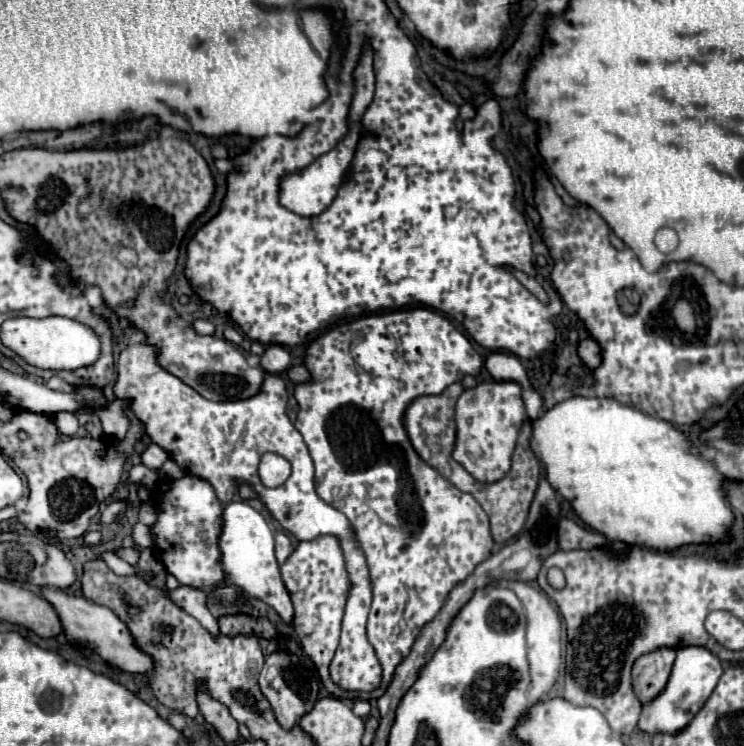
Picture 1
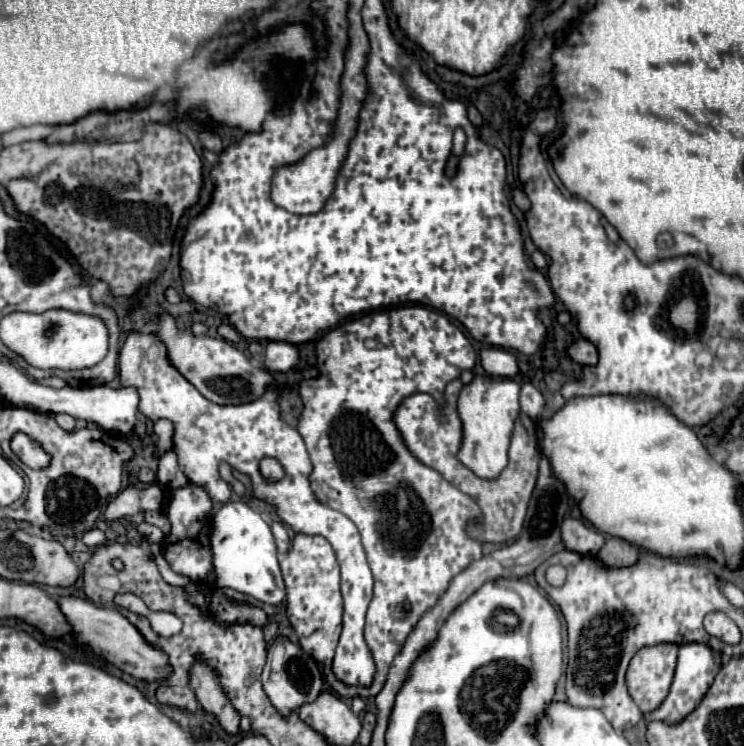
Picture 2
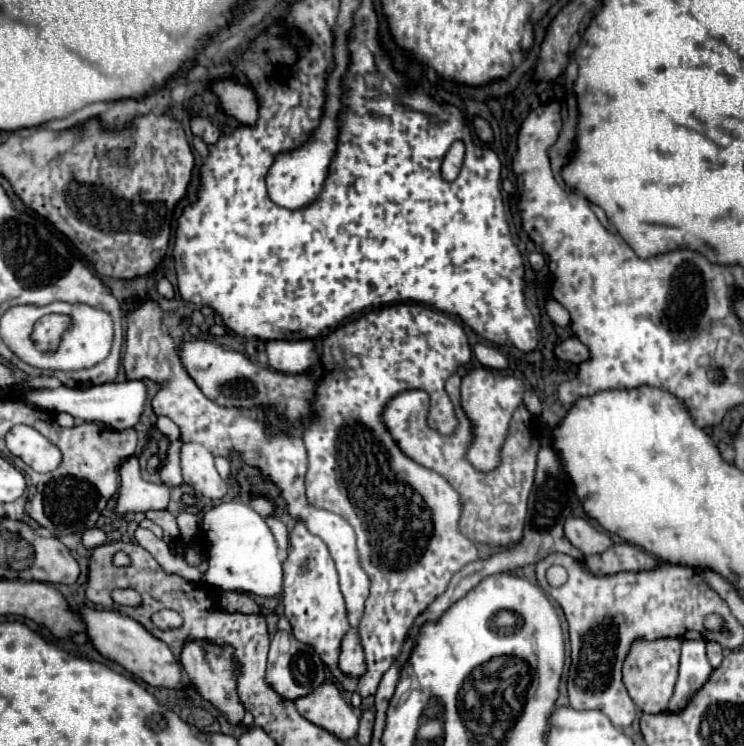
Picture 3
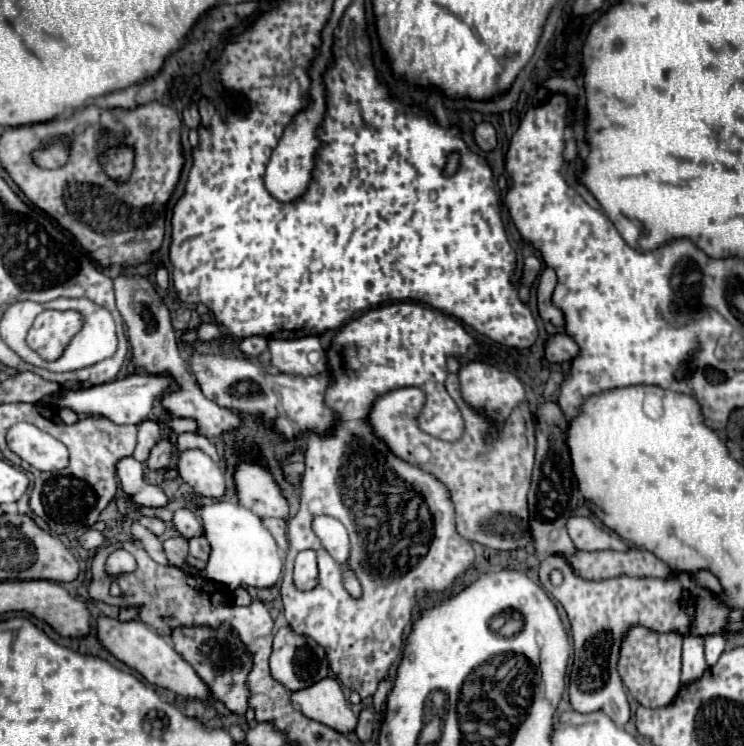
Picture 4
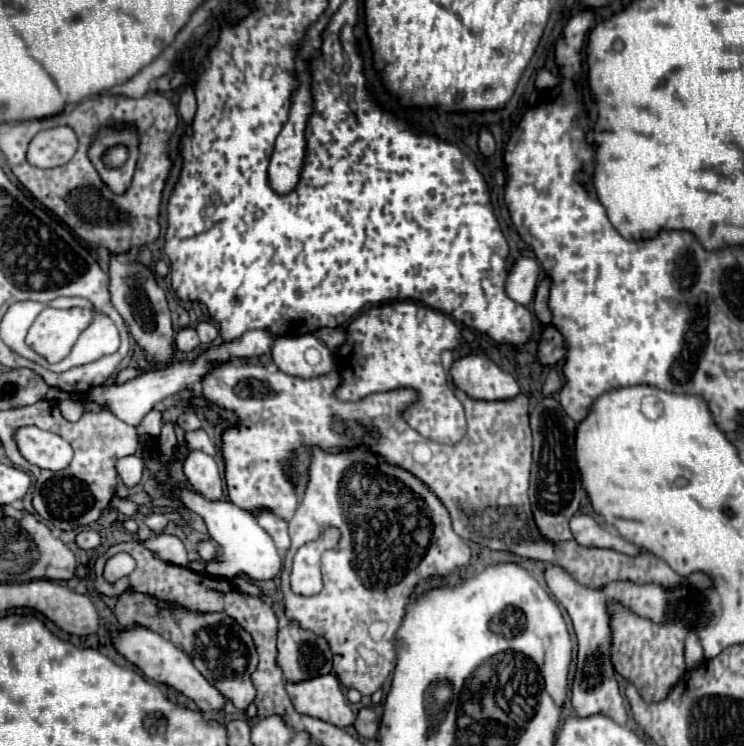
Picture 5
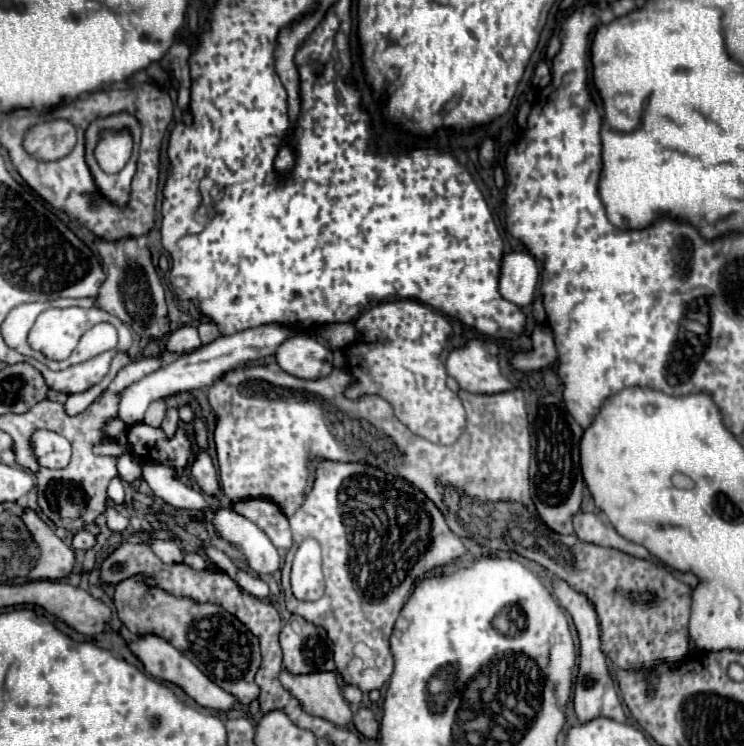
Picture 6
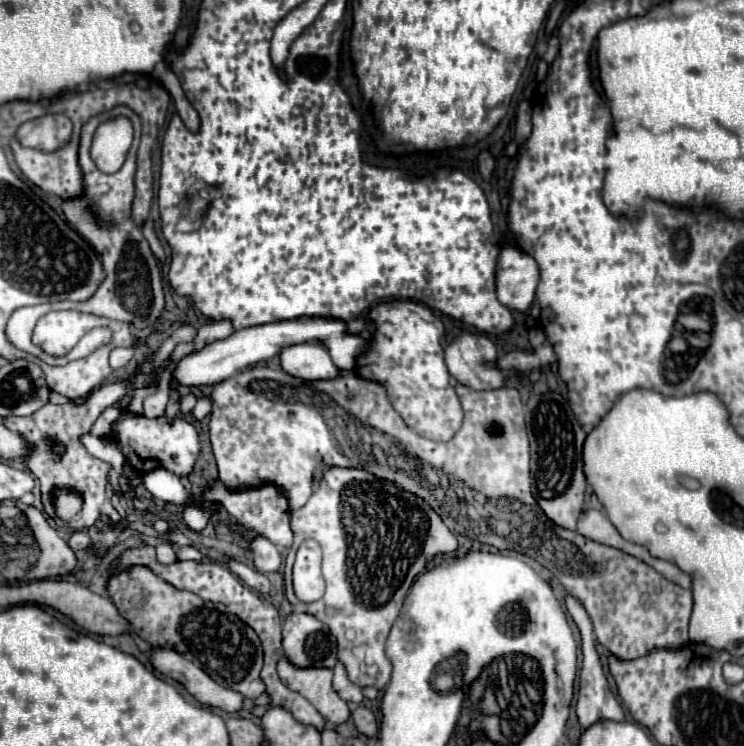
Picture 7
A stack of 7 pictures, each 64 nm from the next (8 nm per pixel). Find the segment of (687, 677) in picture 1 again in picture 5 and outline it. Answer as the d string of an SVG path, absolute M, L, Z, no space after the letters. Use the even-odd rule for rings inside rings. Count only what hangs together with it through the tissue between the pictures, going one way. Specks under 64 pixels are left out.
M688 632L686 636L686 668L694 668L698 666L696 662L702 662L704 654L702 654L702 646L700 640L694 632Z

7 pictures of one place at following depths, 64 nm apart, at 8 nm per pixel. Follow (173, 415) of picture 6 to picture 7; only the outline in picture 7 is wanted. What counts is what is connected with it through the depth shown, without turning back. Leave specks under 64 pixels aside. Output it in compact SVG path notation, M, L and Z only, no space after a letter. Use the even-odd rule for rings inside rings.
M172 384L172 388L170 388L170 400L168 400L168 406L166 406L168 418L170 418L170 420L176 418L178 410L180 410L180 394L178 394L178 390L176 390L174 384Z

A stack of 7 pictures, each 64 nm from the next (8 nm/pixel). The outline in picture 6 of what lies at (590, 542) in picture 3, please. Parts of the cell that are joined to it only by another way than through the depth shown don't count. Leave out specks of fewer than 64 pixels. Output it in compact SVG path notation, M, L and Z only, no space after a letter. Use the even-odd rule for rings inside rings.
M590 512L576 514L574 516L574 530L576 530L576 536L580 540L584 540L584 542L616 548L616 550L622 550L622 552L626 552L630 556L652 560L650 552L644 546L624 540L610 524L604 524L596 514L590 514Z

